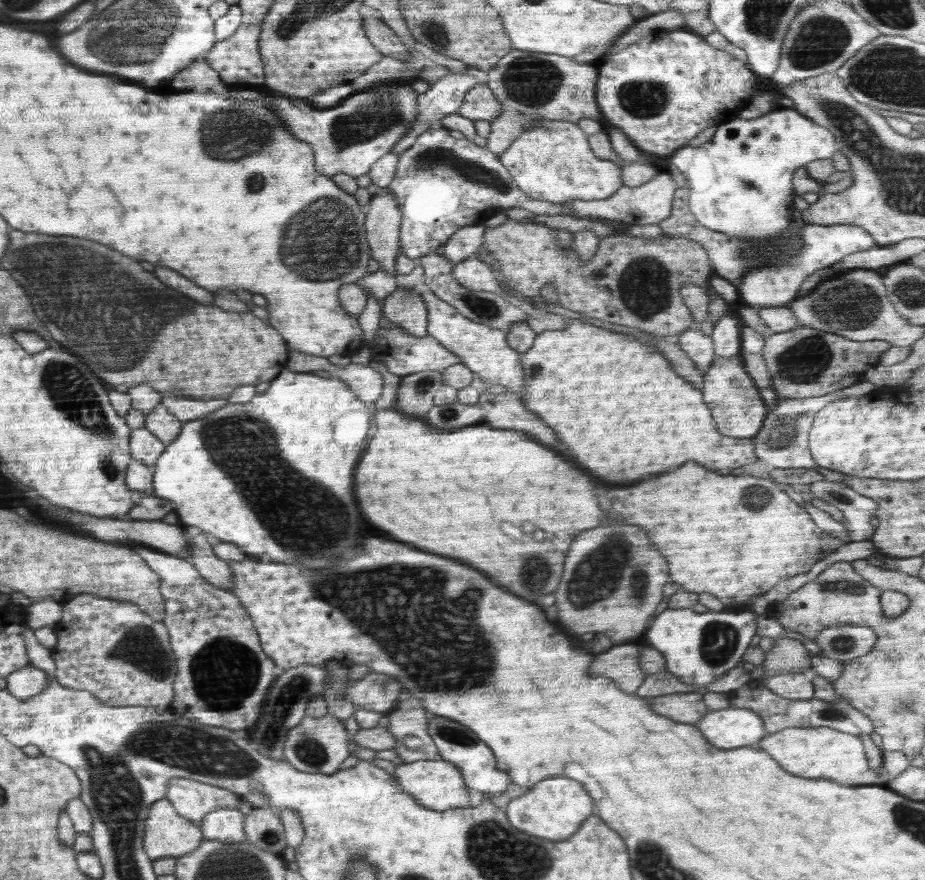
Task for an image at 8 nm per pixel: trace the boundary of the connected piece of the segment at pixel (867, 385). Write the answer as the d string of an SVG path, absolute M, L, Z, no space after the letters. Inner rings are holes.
M862 380L850 387L836 390L824 396L814 396L803 399L778 400L776 407L768 411L763 420L762 428L753 437L755 455L774 468L818 468L819 464L812 458L809 449L809 430L811 429L815 414L830 402L836 399L847 399L862 396L872 392L875 384Z

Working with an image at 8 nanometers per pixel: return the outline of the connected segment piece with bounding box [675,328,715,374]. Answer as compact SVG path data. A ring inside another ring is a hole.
M688 328L675 337L690 360L705 374L715 359L715 350L710 336L699 329Z

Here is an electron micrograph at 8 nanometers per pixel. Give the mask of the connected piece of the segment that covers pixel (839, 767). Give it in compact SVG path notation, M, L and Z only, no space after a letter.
M832 728L782 729L771 735L767 734L755 747L776 760L786 772L802 778L828 779L846 786L868 784L888 787L890 781L886 775L880 776L868 767L869 762L860 736Z

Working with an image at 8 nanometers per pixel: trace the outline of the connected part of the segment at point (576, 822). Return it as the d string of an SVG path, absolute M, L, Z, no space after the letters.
M554 776L548 780L542 779L524 796L514 798L507 804L505 813L510 825L518 830L524 830L534 836L542 836L548 840L566 840L572 836L580 825L594 815L592 798L584 792L576 780L568 780L562 776Z

